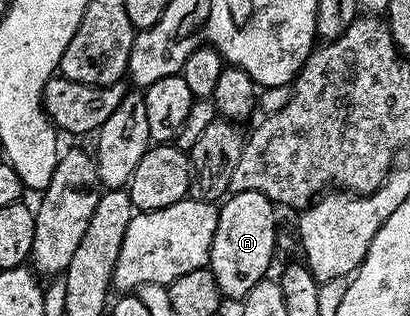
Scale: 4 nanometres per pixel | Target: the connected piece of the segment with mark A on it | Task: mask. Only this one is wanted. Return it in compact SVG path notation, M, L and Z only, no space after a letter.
M260 191L230 193L221 202L216 235L210 248L209 269L214 272L223 298L245 299L248 291L267 276L274 257L274 212L276 206Z

